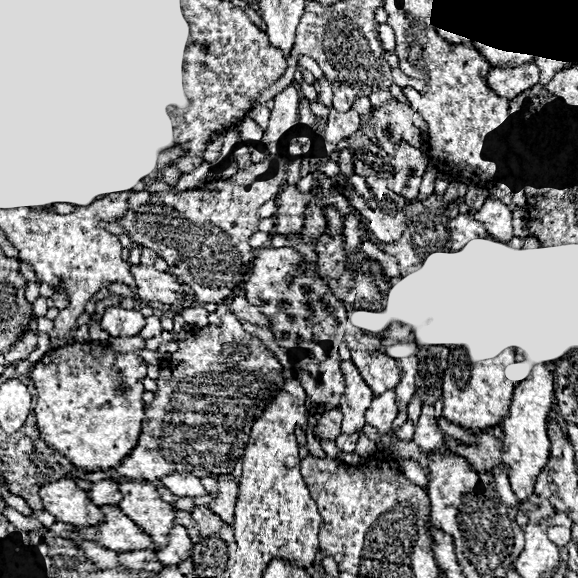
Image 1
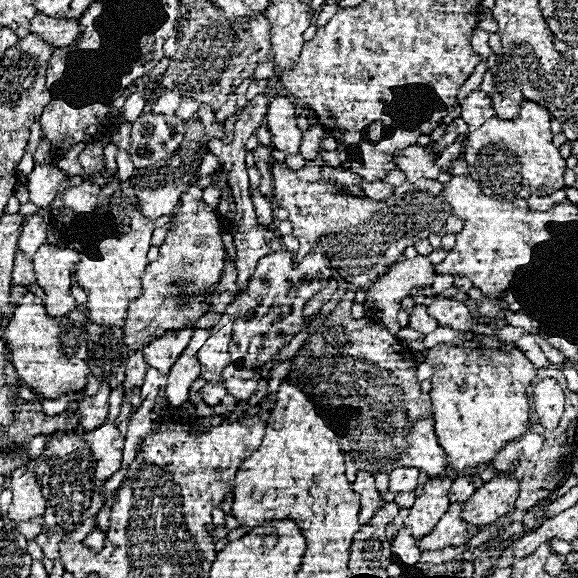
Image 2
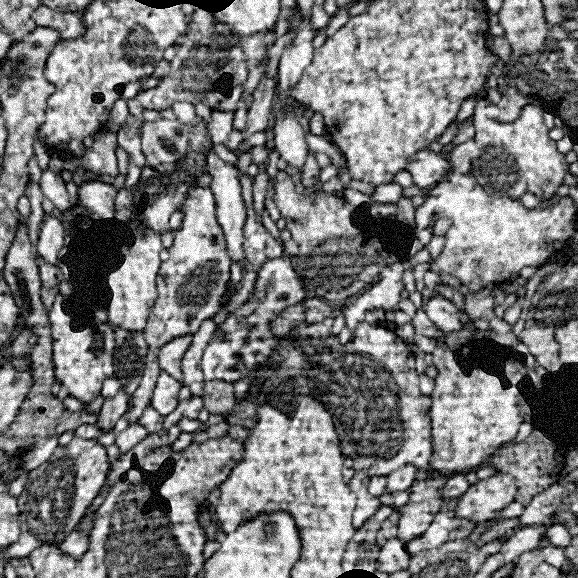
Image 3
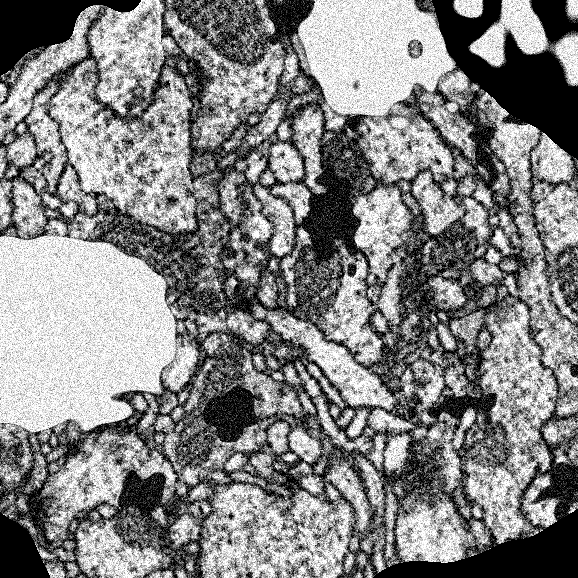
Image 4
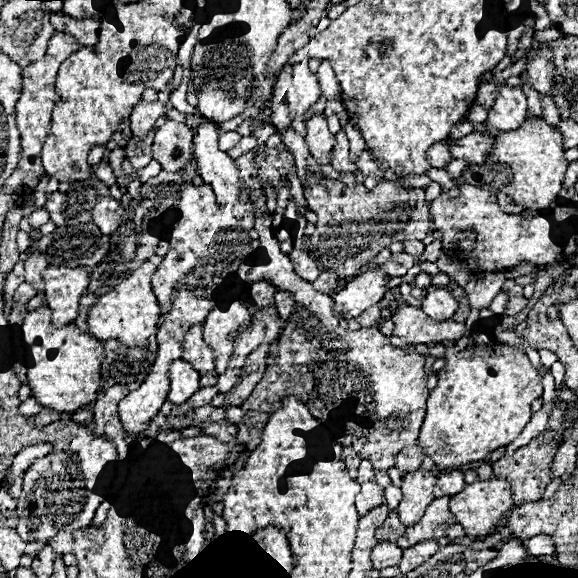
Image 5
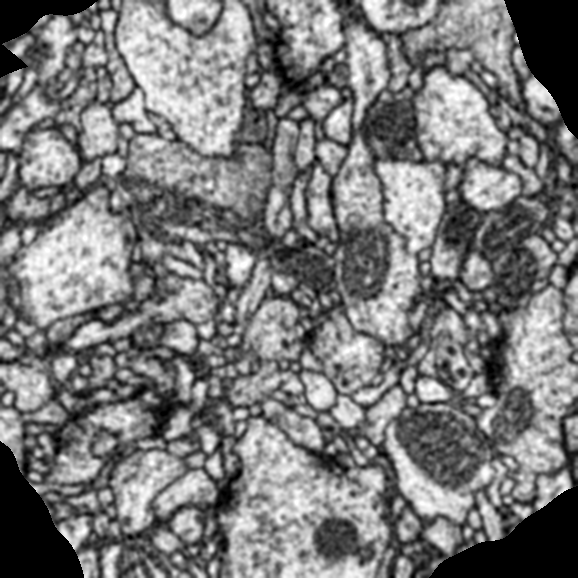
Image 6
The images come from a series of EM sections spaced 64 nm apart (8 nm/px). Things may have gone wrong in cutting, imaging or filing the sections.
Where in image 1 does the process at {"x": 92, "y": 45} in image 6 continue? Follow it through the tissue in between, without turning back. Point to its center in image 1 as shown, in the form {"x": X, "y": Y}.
{"x": 178, "y": 549}

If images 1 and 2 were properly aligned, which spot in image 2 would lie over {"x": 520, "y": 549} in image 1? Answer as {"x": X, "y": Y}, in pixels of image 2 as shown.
{"x": 38, "y": 488}

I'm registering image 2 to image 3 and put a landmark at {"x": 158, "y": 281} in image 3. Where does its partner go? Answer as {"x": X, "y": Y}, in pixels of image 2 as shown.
{"x": 146, "y": 281}

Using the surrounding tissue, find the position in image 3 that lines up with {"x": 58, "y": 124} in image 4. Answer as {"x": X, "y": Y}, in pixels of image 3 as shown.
{"x": 341, "y": 562}

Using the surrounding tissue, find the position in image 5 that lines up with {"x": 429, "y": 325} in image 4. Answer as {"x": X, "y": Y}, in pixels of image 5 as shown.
{"x": 132, "y": 190}

